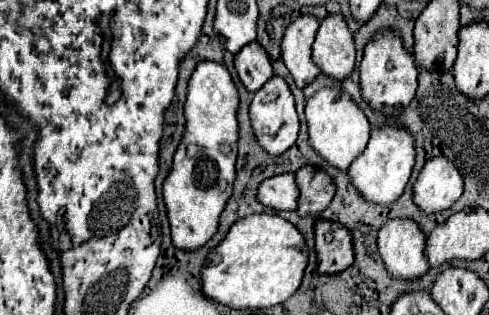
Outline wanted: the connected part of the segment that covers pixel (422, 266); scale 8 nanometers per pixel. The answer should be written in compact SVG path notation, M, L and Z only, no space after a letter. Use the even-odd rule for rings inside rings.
M398 217L378 231L378 251L394 277L416 279L430 269L426 261L426 235L416 221Z

